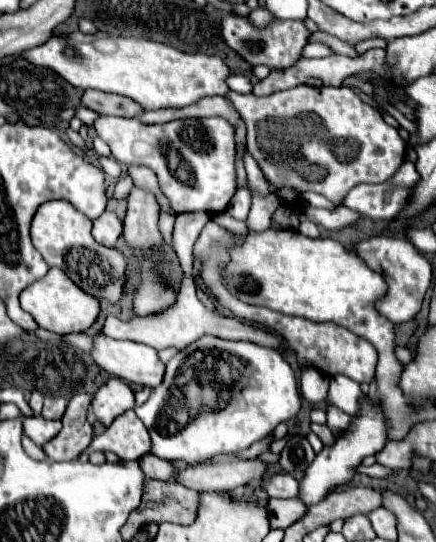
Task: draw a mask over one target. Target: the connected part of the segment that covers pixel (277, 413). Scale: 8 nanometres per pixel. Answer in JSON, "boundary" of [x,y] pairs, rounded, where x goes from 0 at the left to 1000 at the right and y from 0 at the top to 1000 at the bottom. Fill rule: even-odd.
{"boundary":[[[466,620],[431,637],[420,648],[415,646],[408,657],[399,657],[381,672],[376,705],[367,712],[358,712],[358,720],[349,720],[344,734],[326,749],[307,749],[307,760],[344,797],[349,823],[344,823],[339,838],[362,841],[385,852],[417,849],[431,860],[454,860],[454,856],[477,856],[482,849],[491,849],[491,841],[537,838],[546,830],[569,827],[578,815],[601,812],[642,779],[679,771],[679,764],[688,760],[688,749],[693,749],[693,731],[683,720],[674,683],[665,679],[665,672],[651,664],[651,657],[638,646],[592,638],[578,631],[532,631],[532,627],[509,627],[495,620]],[[450,646],[502,646],[505,653],[514,653],[514,649],[532,653],[564,672],[564,686],[532,712],[523,749],[514,749],[509,756],[486,756],[477,764],[454,764],[450,771],[440,771],[440,779],[413,786],[413,793],[404,793],[404,801],[376,801],[376,793],[358,793],[358,764],[367,764],[367,749],[376,749],[376,742],[385,742],[390,720],[404,712],[404,697],[413,690],[424,661],[431,661]]]}

